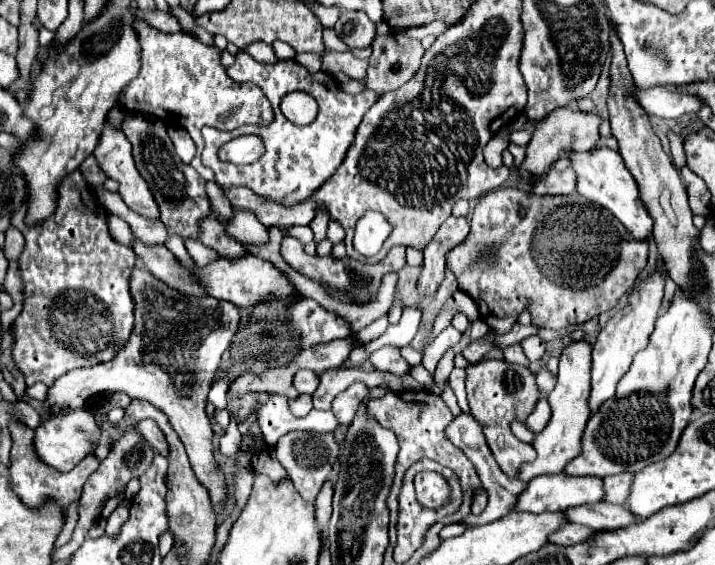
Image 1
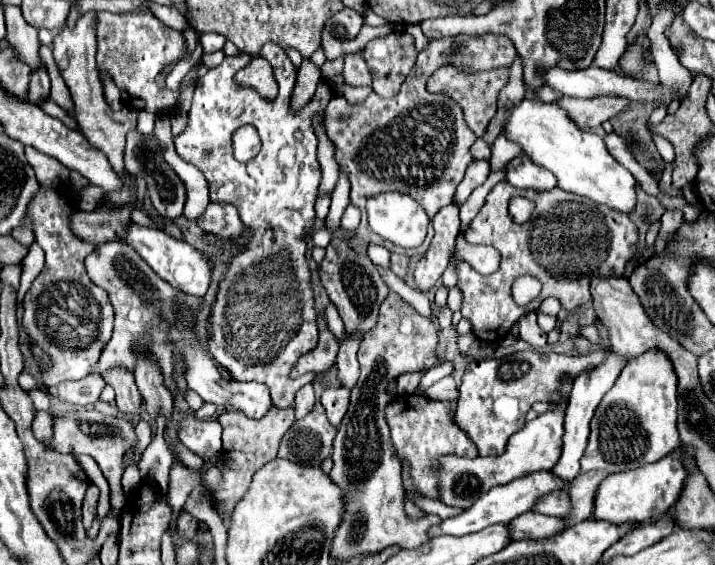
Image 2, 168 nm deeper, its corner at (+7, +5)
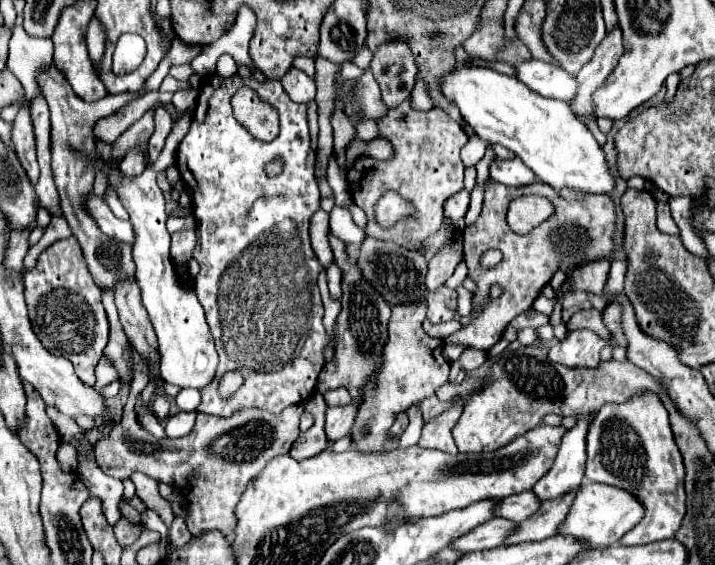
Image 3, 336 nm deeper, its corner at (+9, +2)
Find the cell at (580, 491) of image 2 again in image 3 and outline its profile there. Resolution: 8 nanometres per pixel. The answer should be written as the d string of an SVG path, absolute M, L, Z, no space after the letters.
M570 491L568 495L564 495L560 499L542 503L538 507L538 511L534 515L530 515L530 519L526 519L518 525L518 531L514 531L514 535L510 535L510 539L506 539L504 545L516 545L516 543L524 543L524 541L542 541L542 539L556 535L556 529L564 521L574 495L576 493Z

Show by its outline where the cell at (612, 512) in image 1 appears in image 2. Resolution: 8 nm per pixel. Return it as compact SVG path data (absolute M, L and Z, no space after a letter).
M558 490L558 492L552 492L548 496L542 496L536 506L534 506L536 512L540 514L546 514L546 516L558 516L558 518L566 518L568 512L570 512L570 504L568 504L568 492L564 490Z

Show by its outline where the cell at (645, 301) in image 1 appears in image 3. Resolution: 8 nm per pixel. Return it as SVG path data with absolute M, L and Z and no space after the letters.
M582 417L574 429L562 437L562 445L552 469L534 485L534 493L540 501L550 501L578 489L586 467L586 431L588 417Z

